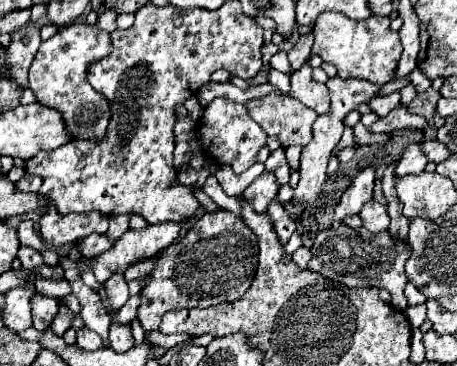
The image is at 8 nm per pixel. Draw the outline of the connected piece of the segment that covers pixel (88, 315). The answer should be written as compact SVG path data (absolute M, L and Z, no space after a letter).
M61 256L61 264L65 268L65 278L71 282L73 286L73 294L79 298L81 304L81 318L85 322L85 326L93 332L97 332L103 340L103 348L107 348L107 332L111 326L111 316L109 312L103 308L103 302L99 298L99 294L95 294L89 286L85 286L75 270L75 262L71 262L67 256Z

